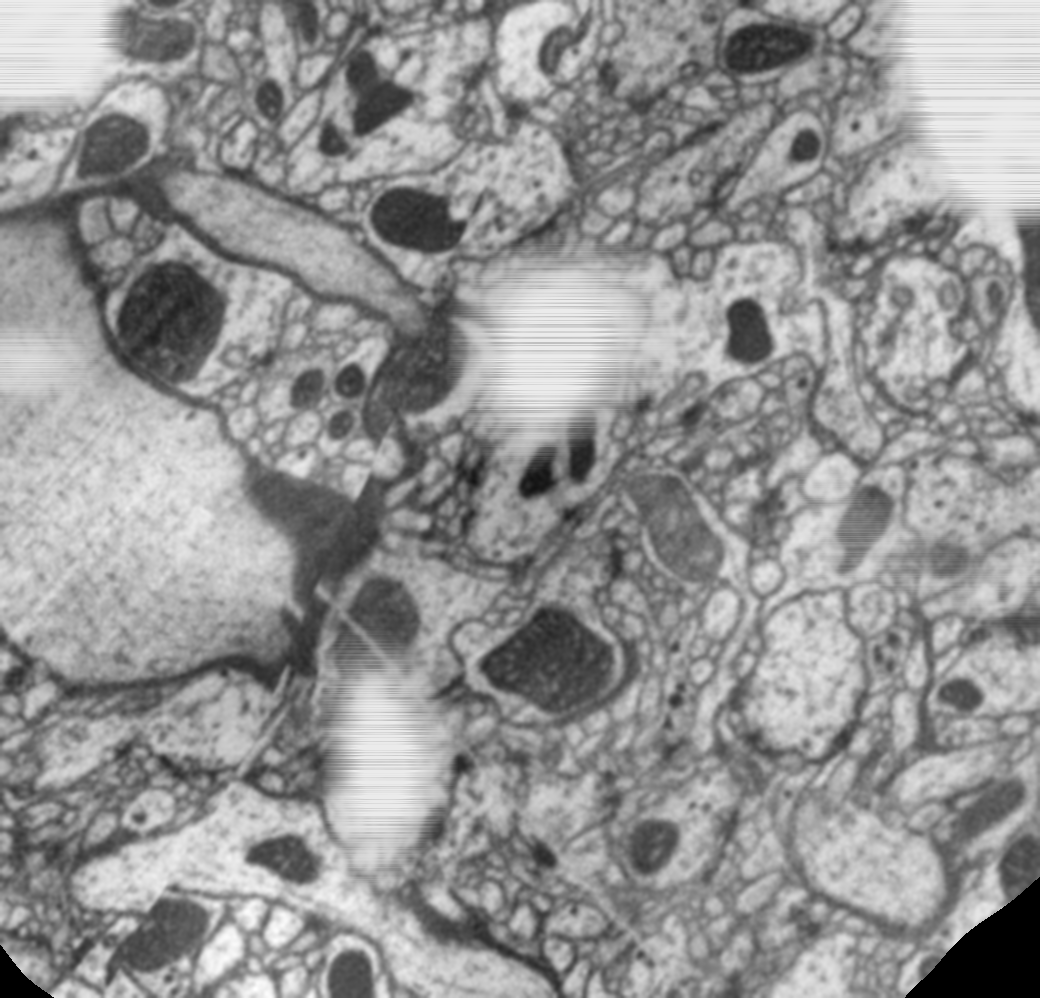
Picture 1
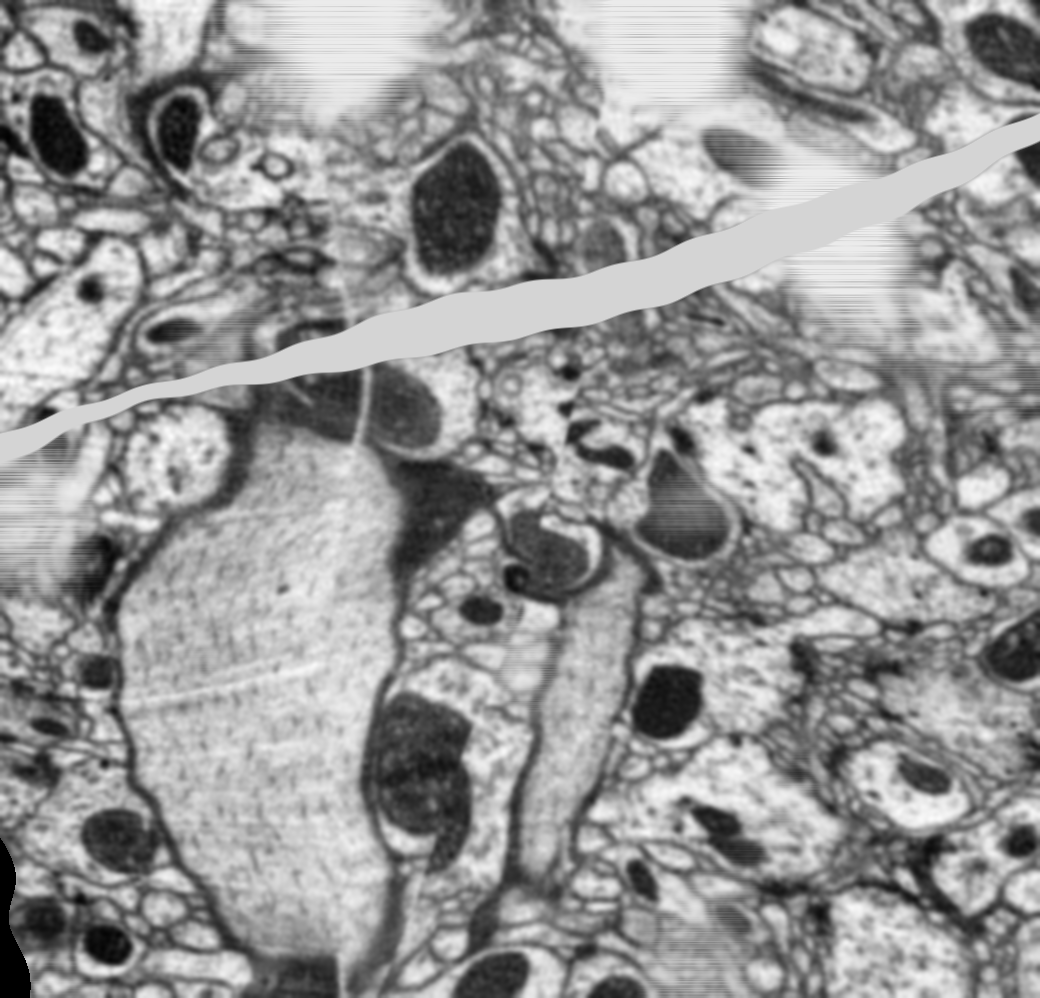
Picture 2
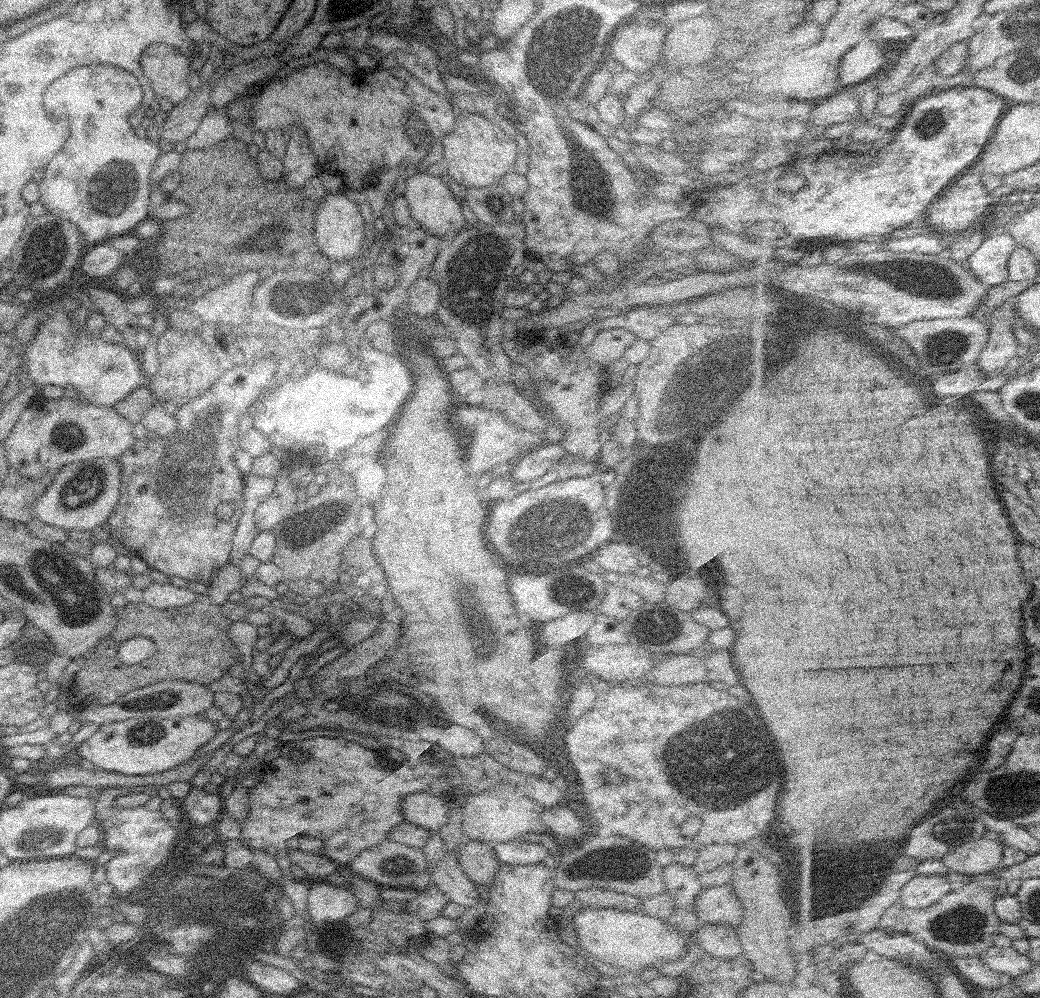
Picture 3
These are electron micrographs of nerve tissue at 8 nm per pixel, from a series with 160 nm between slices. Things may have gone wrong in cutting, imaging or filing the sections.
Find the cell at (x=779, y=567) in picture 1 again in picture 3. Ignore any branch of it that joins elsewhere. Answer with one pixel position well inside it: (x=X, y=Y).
(x=429, y=200)

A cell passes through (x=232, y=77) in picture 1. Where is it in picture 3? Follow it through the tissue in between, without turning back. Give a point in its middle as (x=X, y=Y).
(x=476, y=859)

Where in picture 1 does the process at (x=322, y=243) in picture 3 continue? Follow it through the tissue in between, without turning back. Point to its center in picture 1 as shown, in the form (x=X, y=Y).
(x=833, y=476)

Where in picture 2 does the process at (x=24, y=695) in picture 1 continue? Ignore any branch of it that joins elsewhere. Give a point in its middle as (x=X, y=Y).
(x=87, y=640)

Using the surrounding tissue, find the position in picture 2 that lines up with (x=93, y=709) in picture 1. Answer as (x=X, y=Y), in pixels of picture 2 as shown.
(x=121, y=593)

